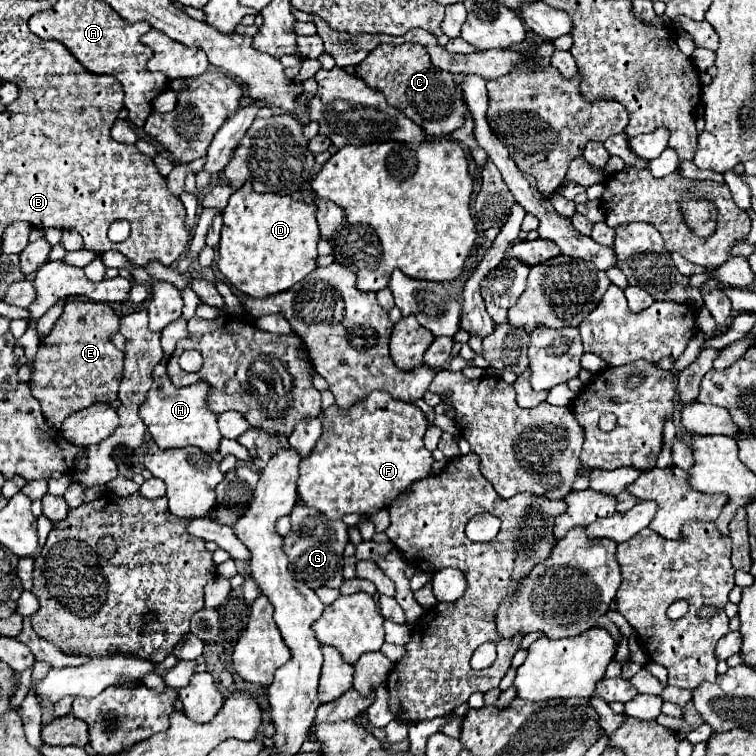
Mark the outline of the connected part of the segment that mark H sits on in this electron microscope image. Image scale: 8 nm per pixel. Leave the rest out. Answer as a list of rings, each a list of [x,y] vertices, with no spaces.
[[[158,363],[152,371],[152,387],[146,393],[144,403],[140,405],[140,417],[148,427],[148,433],[156,441],[160,449],[172,449],[172,447],[186,447],[196,445],[206,453],[218,451],[218,443],[222,439],[216,419],[218,415],[208,411],[208,383],[200,381],[190,387],[174,387],[174,383],[164,373],[166,367]]]

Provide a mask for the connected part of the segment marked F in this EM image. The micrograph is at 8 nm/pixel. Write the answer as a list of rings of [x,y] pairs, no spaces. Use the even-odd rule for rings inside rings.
[[[372,391],[364,403],[350,409],[340,409],[332,405],[324,409],[324,431],[312,449],[310,457],[300,463],[298,495],[306,507],[314,507],[328,515],[328,519],[342,519],[348,513],[374,515],[380,509],[390,507],[390,503],[414,481],[430,475],[432,453],[424,447],[424,433],[428,427],[426,415],[414,405],[392,399],[384,391]]]

